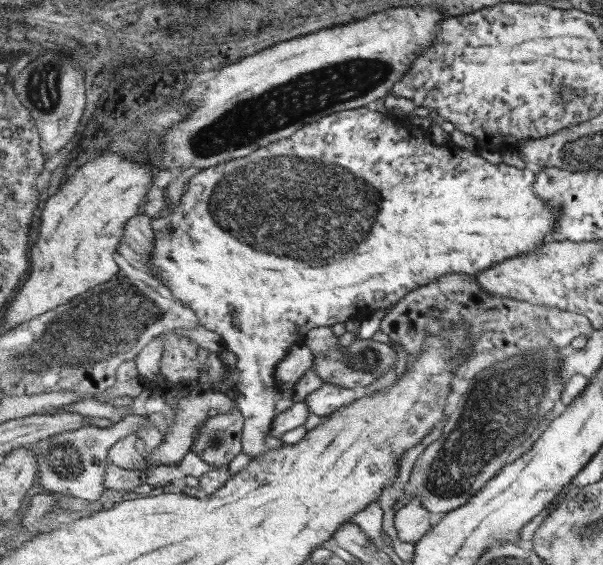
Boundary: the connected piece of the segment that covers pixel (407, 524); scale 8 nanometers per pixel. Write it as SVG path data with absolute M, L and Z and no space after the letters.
M414 497L395 513L394 527L400 541L415 545L430 532L436 520L437 516L425 509L418 497Z

